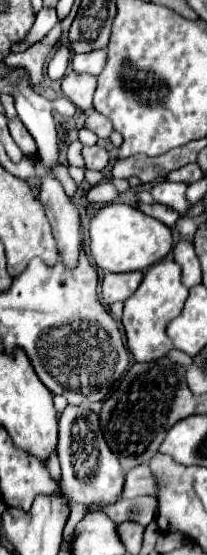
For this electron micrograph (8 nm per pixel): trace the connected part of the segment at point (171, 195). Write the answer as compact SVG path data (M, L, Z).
M161 181L161 183L153 183L149 193L151 197L167 207L177 209L181 215L185 215L185 211L191 207L191 203L185 201L185 185L183 183L171 183L171 181Z

